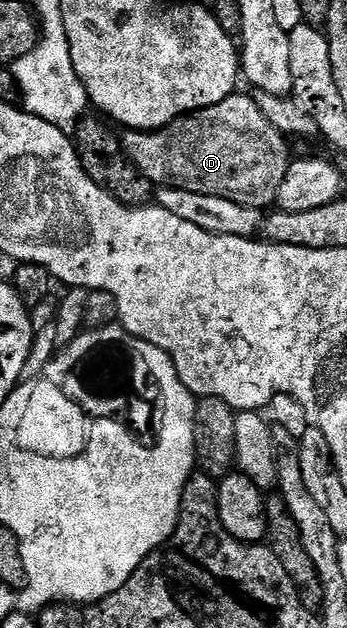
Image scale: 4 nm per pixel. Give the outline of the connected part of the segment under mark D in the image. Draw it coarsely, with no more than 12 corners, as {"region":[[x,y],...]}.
{"region":[[251,95],[124,132],[152,186],[266,210],[288,138]]}

